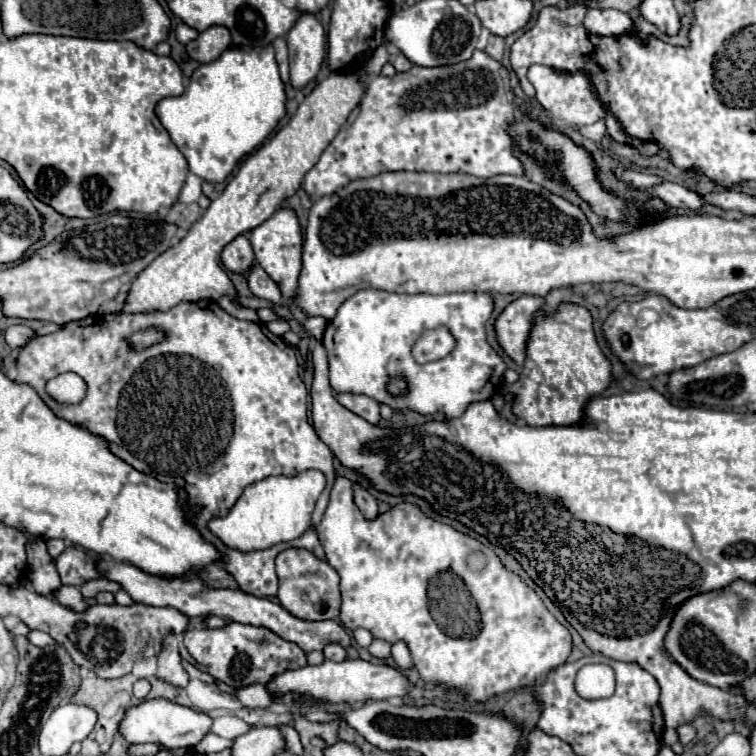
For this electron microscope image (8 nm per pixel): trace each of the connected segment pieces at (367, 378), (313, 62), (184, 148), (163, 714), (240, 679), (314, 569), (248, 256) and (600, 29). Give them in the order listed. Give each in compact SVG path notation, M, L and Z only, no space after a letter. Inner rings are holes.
M364 289L352 295L338 309L336 317L328 323L324 333L324 347L330 361L330 385L336 393L356 393L372 397L394 411L410 409L420 415L444 413L446 419L460 417L470 403L492 399L506 373L506 363L486 341L486 321L494 311L494 299L486 291L466 293L390 293ZM446 325L454 331L456 349L432 363L414 363L410 349L426 329ZM462 331L462 333L458 333ZM404 375L410 393L392 397L386 391L388 377Z
M304 13L286 35L286 43L288 43L288 53L290 53L290 83L294 89L302 89L318 75L326 57L326 35L318 17Z
M272 45L268 47L234 47L226 49L216 61L200 65L190 79L190 85L180 97L162 99L156 107L156 115L164 129L168 131L174 145L182 151L188 161L190 171L204 181L222 183L232 169L255 149L258 149L266 137L274 131L278 121L286 113L286 95L284 83L278 75L278 65L274 59Z
M146 699L126 709L126 715L118 725L118 733L128 743L160 743L170 749L182 749L182 747L198 745L200 739L208 733L210 725L212 725L212 719L200 711L196 713L190 707L176 705L168 699Z
M230 621L222 629L188 629L184 633L184 647L196 661L196 667L208 669L206 673L212 675L216 681L240 689L254 683L268 683L270 675L278 675L278 671L306 667L306 653L290 641L274 635L270 629L242 625Z
M286 549L276 557L276 573L280 579L278 589L280 605L294 617L306 621L322 621L338 617L340 611L338 573L324 559L318 559L314 553L306 549Z
M238 235L230 245L226 245L220 259L228 271L240 275L246 275L246 267L250 267L250 263L256 263L250 241L244 235Z
M590 9L584 17L584 27L592 35L622 35L630 27L630 15L614 9Z

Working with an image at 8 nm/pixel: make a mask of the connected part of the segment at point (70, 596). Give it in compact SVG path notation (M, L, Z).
M62 585L58 587L58 591L54 591L54 597L60 605L66 605L74 611L84 611L88 605L82 601L80 589L78 587L70 587L70 585Z

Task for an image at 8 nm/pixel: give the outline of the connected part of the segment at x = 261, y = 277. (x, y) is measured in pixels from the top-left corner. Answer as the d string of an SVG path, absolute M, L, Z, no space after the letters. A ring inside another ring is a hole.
M258 263L248 271L246 279L248 279L248 287L250 287L252 295L256 295L260 299L266 299L266 301L270 301L274 305L280 305L280 289L278 289L278 285L262 271L262 267Z

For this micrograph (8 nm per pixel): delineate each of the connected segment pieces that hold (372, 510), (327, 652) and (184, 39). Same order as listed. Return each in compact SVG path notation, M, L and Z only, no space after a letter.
M354 483L354 501L356 501L358 509L364 513L364 517L372 519L372 517L378 515L378 503L376 503L376 499L360 483Z
M328 643L324 647L324 657L330 659L330 661L344 661L346 659L346 651L338 643Z
M178 23L178 27L176 27L176 39L182 43L182 45L186 45L188 41L192 41L192 39L196 39L198 37L198 33L192 29L192 27L188 27L186 23Z

